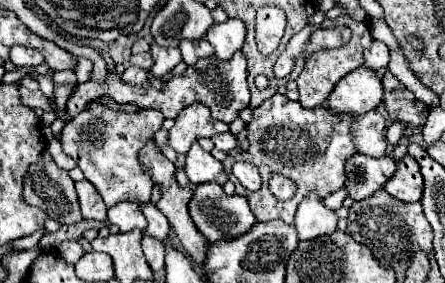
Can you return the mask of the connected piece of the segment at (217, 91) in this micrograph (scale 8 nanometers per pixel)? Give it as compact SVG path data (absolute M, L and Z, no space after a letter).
M235 52L229 60L223 60L223 62L219 62L215 56L199 60L195 66L189 66L185 74L169 80L167 88L163 92L155 90L153 86L151 86L151 90L135 90L135 86L121 86L119 74L109 72L107 86L97 86L97 82L79 84L67 102L67 114L69 114L69 120L73 120L79 114L79 110L85 110L85 106L89 106L89 102L93 102L103 92L107 92L111 98L115 98L115 102L121 102L121 104L133 102L141 108L155 108L155 110L161 110L165 118L177 118L185 106L193 104L193 102L201 102L201 104L209 106L215 120L229 124L239 116L239 112L243 108L249 106L249 86L247 86L245 72L247 72L247 60L243 58L241 52Z

